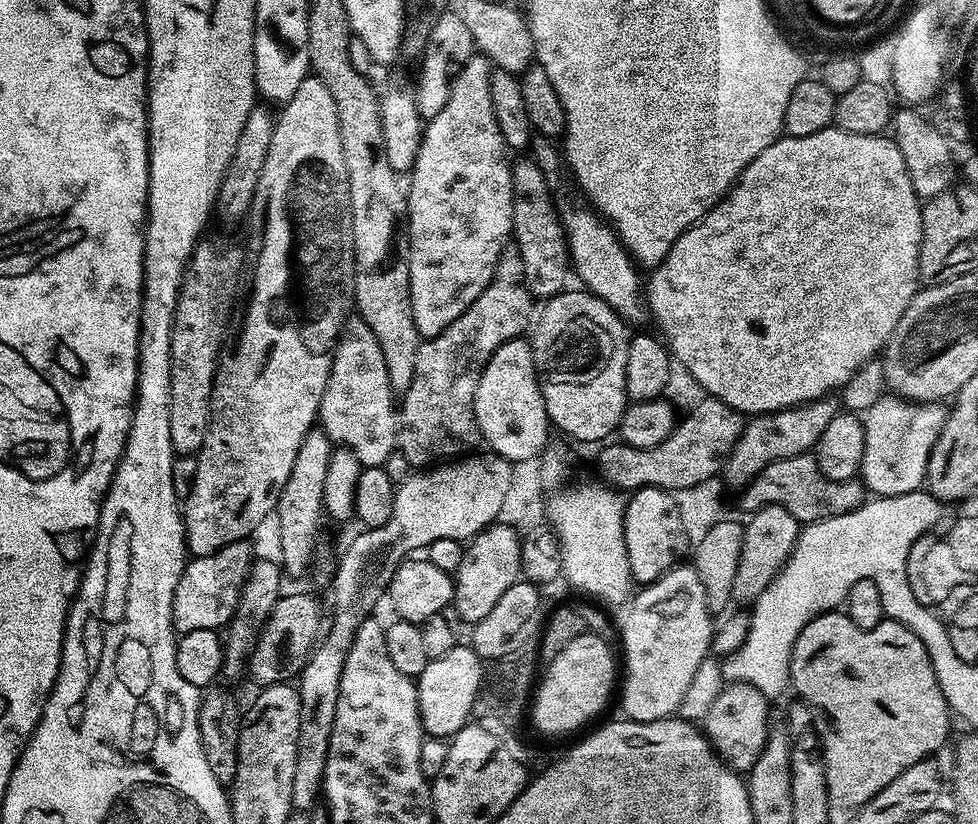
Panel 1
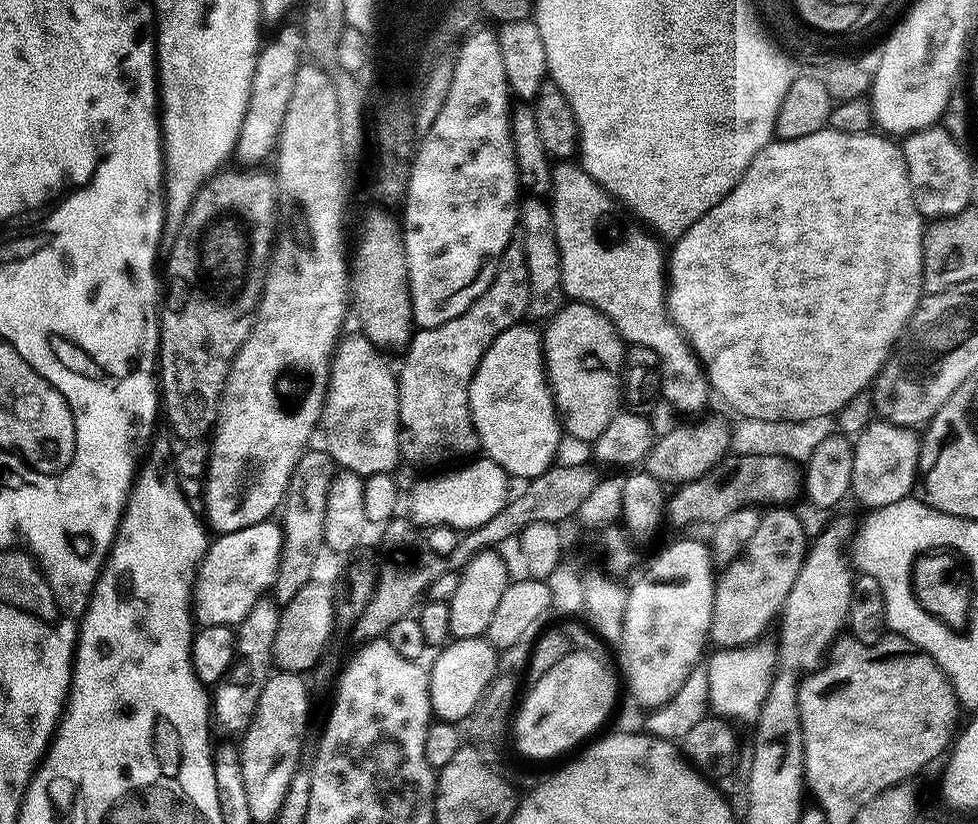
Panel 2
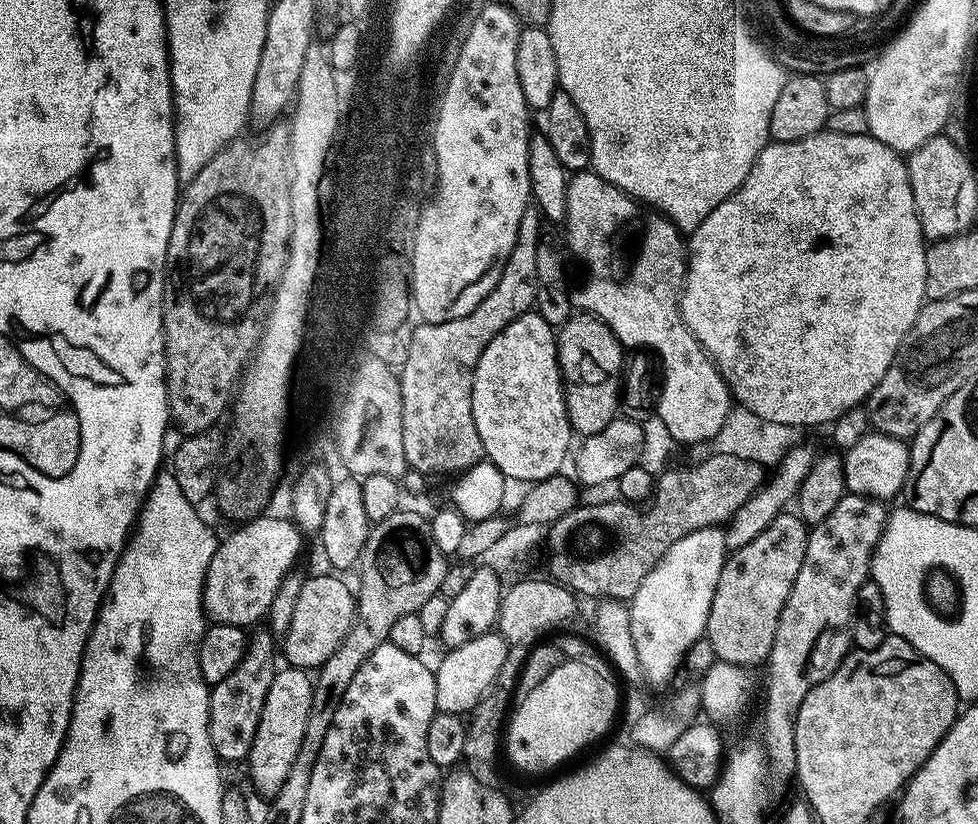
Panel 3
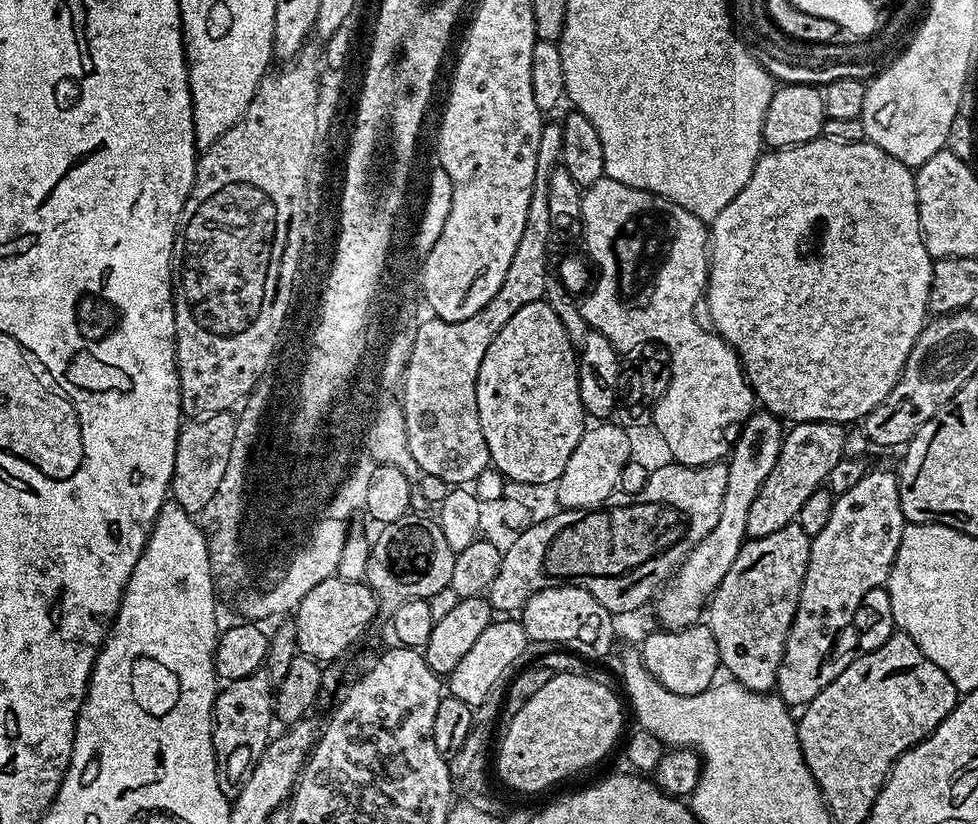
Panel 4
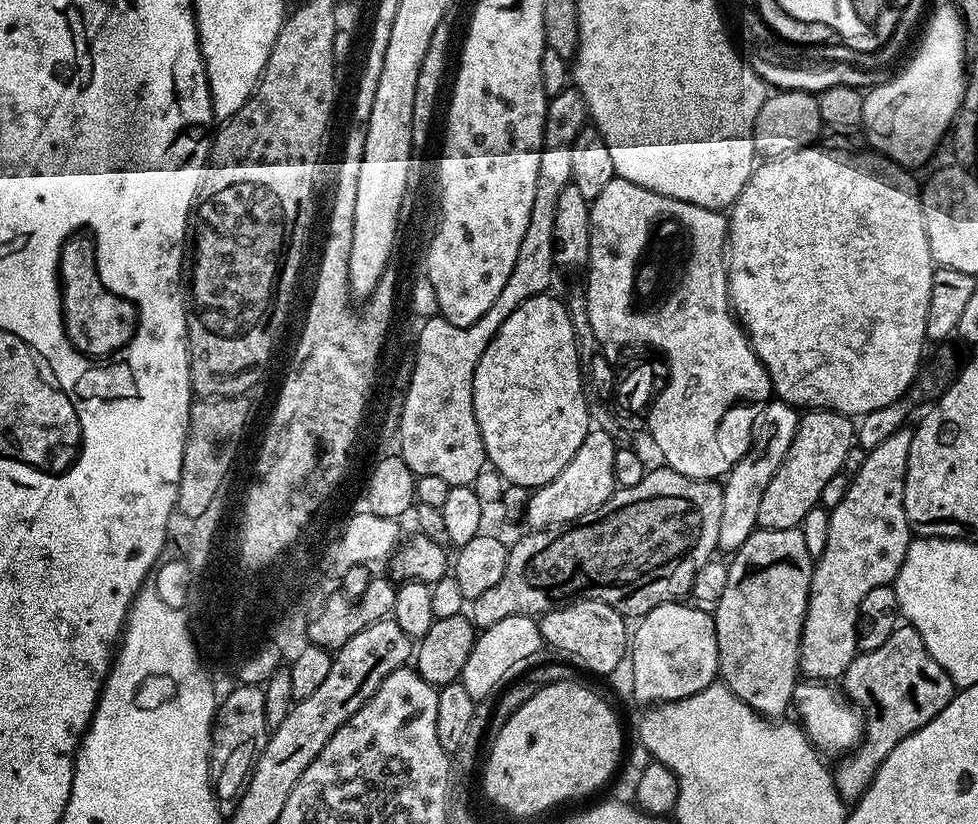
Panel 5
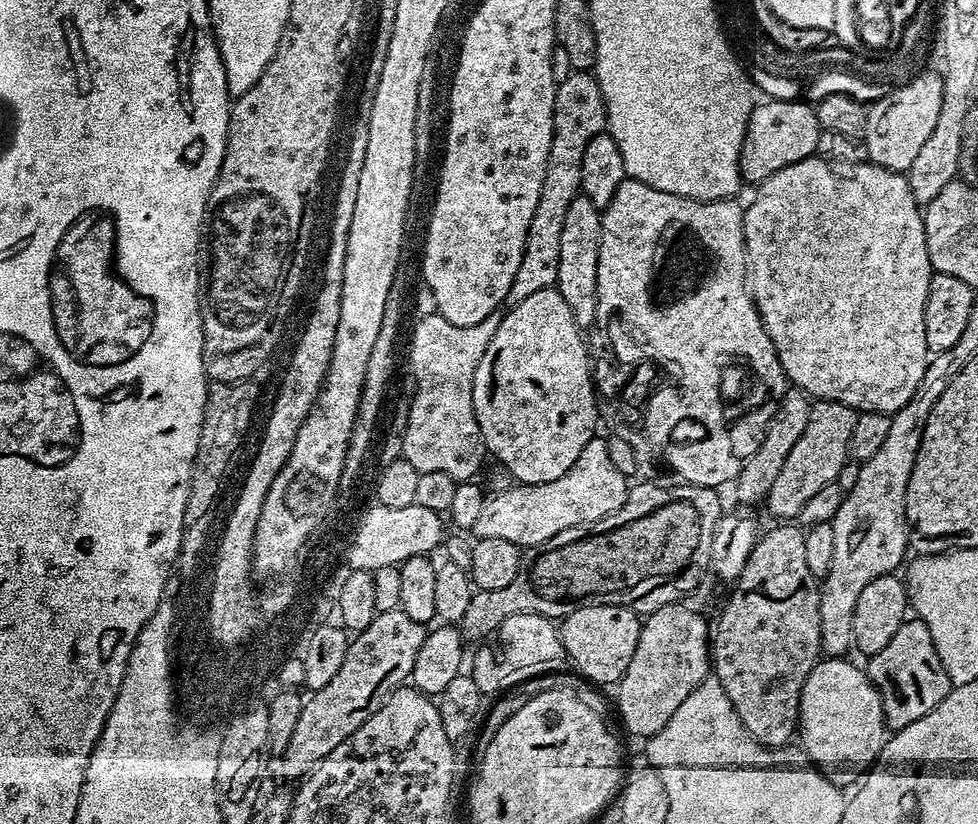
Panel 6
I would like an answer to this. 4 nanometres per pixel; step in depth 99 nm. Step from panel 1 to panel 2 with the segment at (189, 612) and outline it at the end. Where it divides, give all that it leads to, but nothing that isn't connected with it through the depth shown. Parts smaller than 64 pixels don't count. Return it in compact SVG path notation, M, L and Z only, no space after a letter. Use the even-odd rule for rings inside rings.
M271 519L217 535L209 543L208 552L196 569L196 585L192 588L195 623L200 626L240 625L256 599L263 597L267 593L264 591L275 585L283 541L284 534L279 523Z

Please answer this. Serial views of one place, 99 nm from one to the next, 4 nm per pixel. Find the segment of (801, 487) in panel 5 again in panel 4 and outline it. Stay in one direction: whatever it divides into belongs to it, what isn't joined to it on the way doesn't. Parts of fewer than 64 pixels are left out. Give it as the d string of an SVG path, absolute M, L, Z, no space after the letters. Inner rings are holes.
M815 420L793 423L785 431L778 462L774 462L770 478L766 478L762 490L758 490L758 498L750 502L750 515L746 517L749 537L774 534L774 530L782 530L782 526L797 523L802 506L806 506L806 498L817 492L830 474L834 460L828 455L832 452L832 432L836 432L837 428L834 422Z

